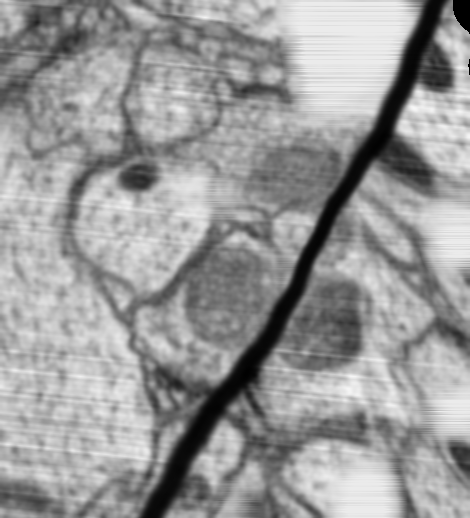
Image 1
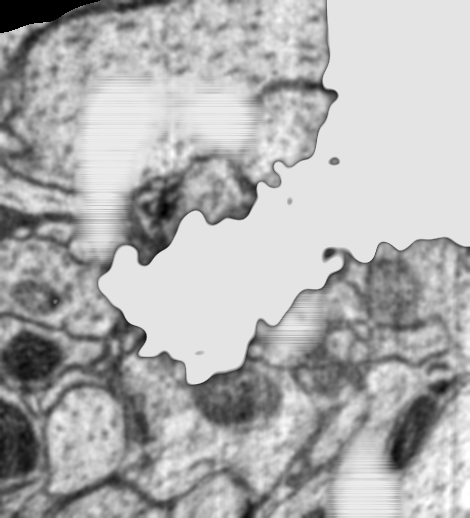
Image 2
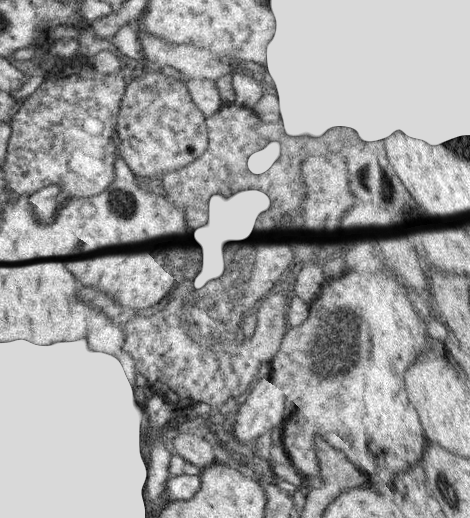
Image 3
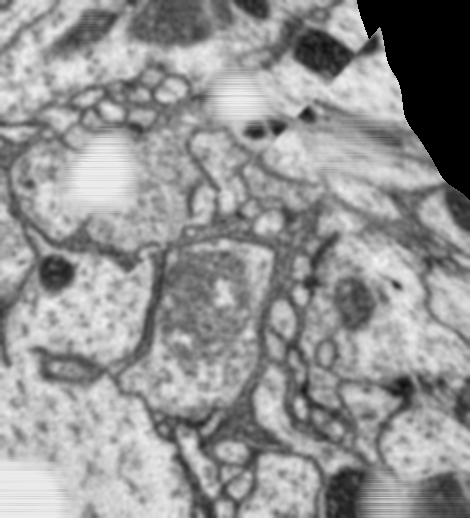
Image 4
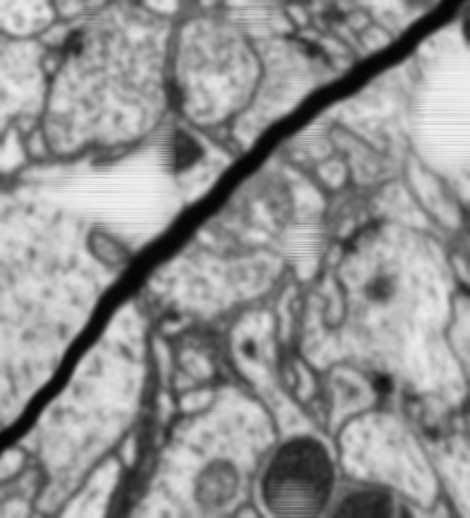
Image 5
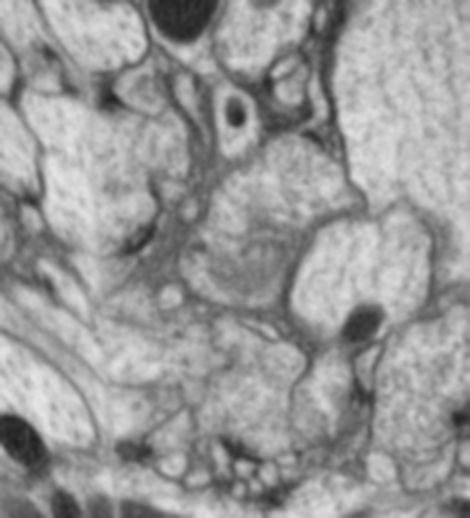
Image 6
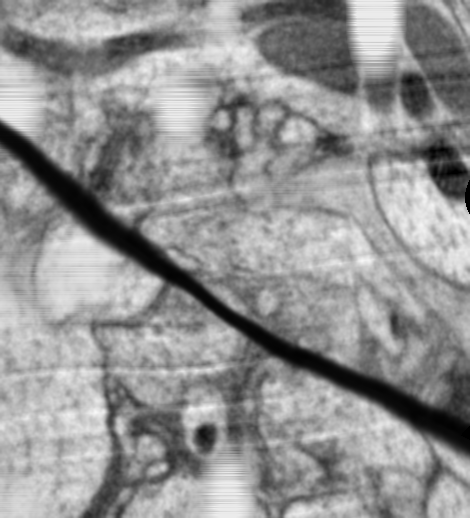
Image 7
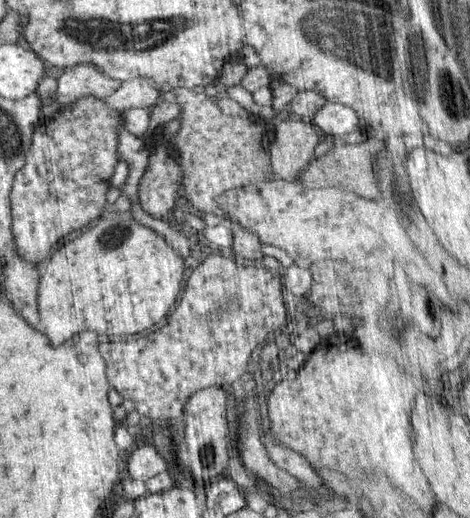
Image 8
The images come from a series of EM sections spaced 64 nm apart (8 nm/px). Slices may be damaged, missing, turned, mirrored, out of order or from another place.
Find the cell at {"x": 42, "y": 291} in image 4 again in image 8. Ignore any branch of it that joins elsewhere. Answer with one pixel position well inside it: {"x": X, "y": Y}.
{"x": 120, "y": 278}

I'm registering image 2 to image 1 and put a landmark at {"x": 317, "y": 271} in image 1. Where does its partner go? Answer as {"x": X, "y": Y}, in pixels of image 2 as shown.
{"x": 286, "y": 370}

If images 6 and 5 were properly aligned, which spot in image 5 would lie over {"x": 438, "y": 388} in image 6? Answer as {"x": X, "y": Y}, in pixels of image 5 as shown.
{"x": 97, "y": 83}

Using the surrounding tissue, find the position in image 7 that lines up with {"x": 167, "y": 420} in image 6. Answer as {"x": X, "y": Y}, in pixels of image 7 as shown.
{"x": 295, "y": 173}

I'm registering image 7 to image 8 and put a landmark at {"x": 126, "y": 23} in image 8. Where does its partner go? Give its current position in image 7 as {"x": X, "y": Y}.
{"x": 86, "y": 45}

